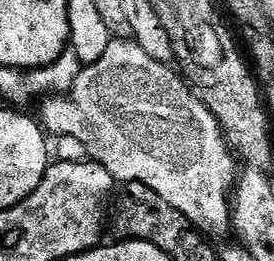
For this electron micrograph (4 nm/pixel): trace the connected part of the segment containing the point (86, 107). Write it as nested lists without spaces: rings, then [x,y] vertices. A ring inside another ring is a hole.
[[[132,39],[110,40],[107,51],[103,51],[101,58],[82,68],[81,74],[77,76],[69,92],[57,96],[50,95],[40,102],[41,117],[39,116],[39,121],[46,134],[52,135],[54,138],[71,136],[74,139],[79,139],[79,142],[86,147],[88,156],[98,165],[103,166],[113,176],[114,182],[143,183],[147,187],[151,187],[151,191],[155,191],[155,195],[167,199],[167,203],[171,203],[171,207],[175,207],[198,230],[210,229],[213,233],[221,233],[224,229],[228,230],[231,225],[231,190],[235,185],[235,173],[233,177],[233,161],[235,162],[235,159],[229,146],[225,144],[221,125],[215,119],[215,115],[211,115],[211,111],[201,102],[196,92],[191,91],[190,86],[176,72],[173,74],[169,68],[170,66],[166,62],[151,59],[151,55],[147,55],[147,51],[143,51],[143,47],[139,47]]]

